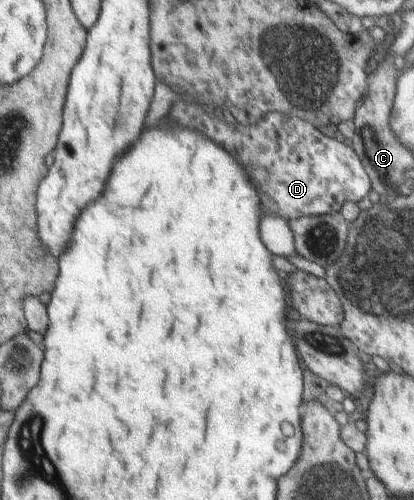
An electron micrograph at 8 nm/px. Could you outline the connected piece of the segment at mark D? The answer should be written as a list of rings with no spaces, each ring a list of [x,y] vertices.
[[[184,101],[172,103],[170,117],[182,127],[198,129],[204,137],[222,141],[222,145],[242,161],[242,169],[254,177],[254,185],[258,185],[258,193],[262,193],[262,215],[276,213],[287,221],[328,215],[339,211],[345,201],[360,201],[371,189],[370,181],[351,147],[325,137],[304,119],[270,113],[270,117],[262,117],[254,125],[232,123],[232,131],[230,123],[222,117],[204,113],[198,105]]]

